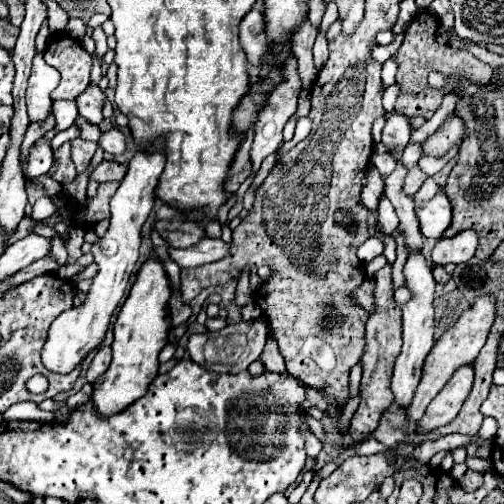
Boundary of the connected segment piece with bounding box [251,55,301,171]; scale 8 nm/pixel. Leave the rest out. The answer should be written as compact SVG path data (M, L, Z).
M291 55L283 65L283 81L275 87L269 103L261 109L255 123L255 141L251 147L253 171L261 167L261 161L273 153L281 143L283 125L297 111L297 99L301 91L301 77L297 73L297 57Z

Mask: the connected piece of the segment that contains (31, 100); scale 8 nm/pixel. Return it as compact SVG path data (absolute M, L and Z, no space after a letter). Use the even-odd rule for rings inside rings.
M35 55L33 69L27 87L27 113L29 121L45 121L51 115L51 91L59 85L57 69L43 61L43 55Z

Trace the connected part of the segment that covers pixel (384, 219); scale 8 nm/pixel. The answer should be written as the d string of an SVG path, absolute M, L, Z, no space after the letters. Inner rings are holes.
M381 197L381 205L379 205L379 223L383 227L383 233L387 233L387 235L395 233L397 225L399 225L395 209L393 209L391 201L385 199L385 197Z

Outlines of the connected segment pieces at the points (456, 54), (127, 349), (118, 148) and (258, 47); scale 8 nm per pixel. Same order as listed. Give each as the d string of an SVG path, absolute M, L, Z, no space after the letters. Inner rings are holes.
M419 11L417 17L405 29L403 45L399 47L399 51L393 57L393 61L397 63L395 85L399 87L399 95L397 95L397 103L395 103L397 113L403 113L407 117L431 119L433 113L439 109L443 95L457 89L457 85L461 85L461 79L467 79L469 83L475 83L475 85L487 85L487 81L491 81L489 65L475 59L469 51L461 51L461 49L451 47L451 45L439 43L435 39L437 29L439 29L439 19L435 15L431 15L429 11ZM431 71L439 71L447 77L447 83L441 89L429 87L427 75Z
M151 255L151 259L141 267L137 281L113 325L113 361L109 369L93 381L91 403L101 417L125 411L131 403L135 403L137 399L141 399L141 395L147 393L149 383L157 377L157 355L167 345L167 335L171 327L165 301L169 301L169 281L159 259Z
M109 129L109 131L101 133L101 137L99 137L99 147L101 147L105 153L119 155L119 153L125 151L125 135L123 135L119 129Z
M257 9L249 11L241 21L241 47L247 53L247 59L253 67L261 67L263 57L269 53L269 41L265 33L265 15Z

